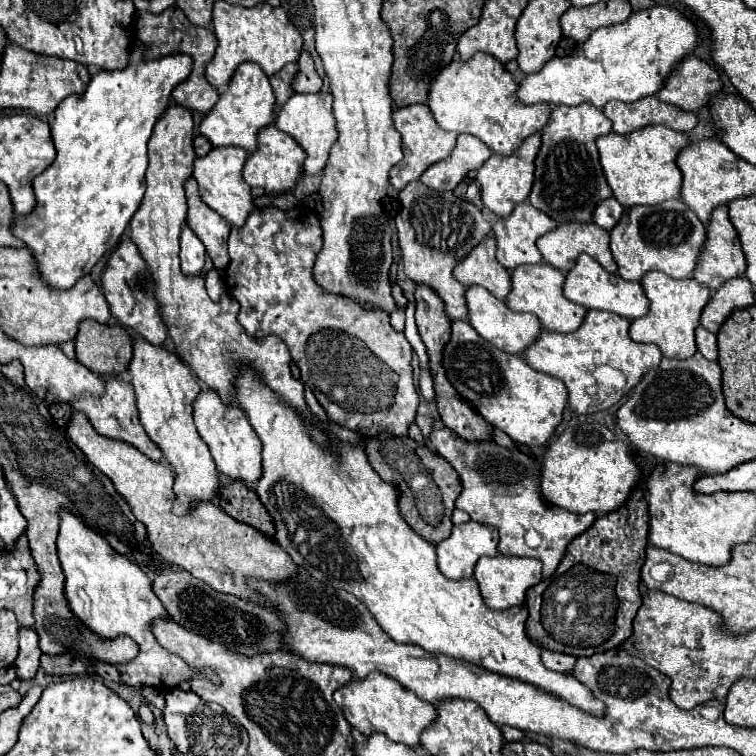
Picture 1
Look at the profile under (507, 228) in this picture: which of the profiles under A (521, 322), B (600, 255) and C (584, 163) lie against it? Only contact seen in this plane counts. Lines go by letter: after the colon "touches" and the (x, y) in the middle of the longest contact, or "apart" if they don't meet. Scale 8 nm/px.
A: apart
B: touches (542, 236)
C: touches (542, 211)

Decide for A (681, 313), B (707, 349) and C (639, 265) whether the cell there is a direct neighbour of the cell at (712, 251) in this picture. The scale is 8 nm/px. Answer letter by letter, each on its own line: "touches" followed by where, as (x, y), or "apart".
A: touches (702, 284)
B: apart
C: touches (701, 251)

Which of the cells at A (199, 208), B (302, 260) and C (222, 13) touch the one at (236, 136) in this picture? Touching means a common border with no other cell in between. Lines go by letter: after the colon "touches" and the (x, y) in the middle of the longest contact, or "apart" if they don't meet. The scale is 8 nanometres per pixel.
A: apart
B: apart
C: touches (237, 68)

